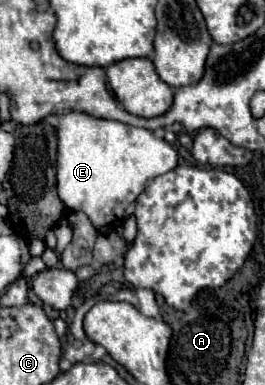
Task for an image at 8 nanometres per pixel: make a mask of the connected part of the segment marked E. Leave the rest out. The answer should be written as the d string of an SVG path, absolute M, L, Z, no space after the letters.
M76 111L60 117L58 195L68 209L86 213L96 229L118 225L126 207L146 191L146 183L172 171L176 165L178 151L150 129L96 119Z

